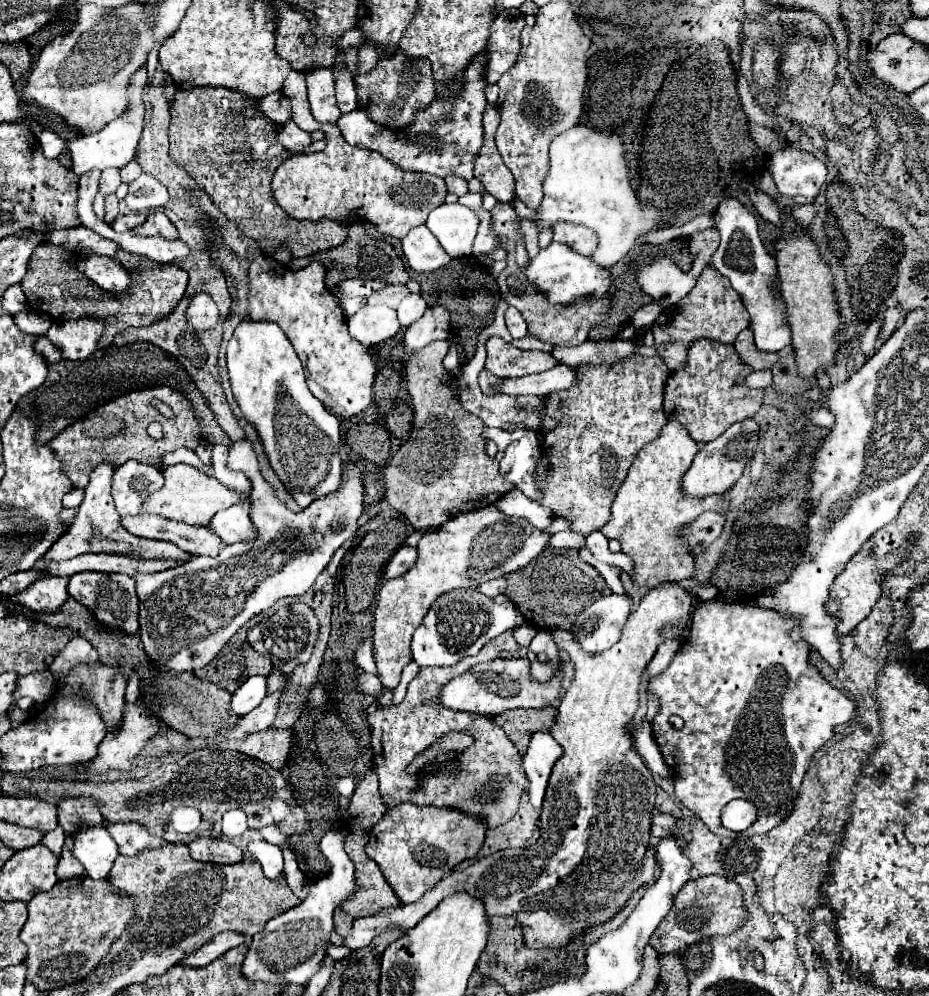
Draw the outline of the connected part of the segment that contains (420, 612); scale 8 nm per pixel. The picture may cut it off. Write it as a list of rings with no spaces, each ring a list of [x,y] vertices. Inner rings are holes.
[[[494,505],[460,513],[436,531],[422,535],[416,545],[418,559],[414,567],[392,581],[384,581],[376,591],[372,639],[380,683],[390,691],[396,689],[404,665],[412,661],[412,633],[442,593],[452,591],[454,587],[478,587],[488,579],[498,579],[506,573],[518,571],[540,555],[548,541],[550,535],[538,531],[526,519],[502,515]]]

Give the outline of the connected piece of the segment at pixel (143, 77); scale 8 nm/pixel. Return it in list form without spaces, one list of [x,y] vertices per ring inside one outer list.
[[[146,65],[140,67],[140,71],[136,71],[130,79],[130,95],[128,95],[128,107],[124,109],[124,115],[120,115],[118,119],[114,119],[112,123],[108,123],[102,131],[94,133],[94,135],[82,135],[82,137],[76,137],[72,141],[66,141],[62,139],[60,135],[56,135],[54,131],[50,129],[44,129],[40,135],[38,135],[38,141],[42,145],[42,151],[48,159],[56,159],[60,153],[68,151],[72,155],[72,161],[74,161],[74,171],[76,175],[82,175],[86,171],[92,171],[92,169],[98,169],[98,171],[104,171],[108,167],[114,167],[114,169],[122,169],[124,165],[128,165],[134,155],[136,155],[136,145],[138,145],[138,139],[140,139],[140,133],[142,133],[142,125],[144,125],[144,101],[142,101],[142,89],[144,85],[148,83],[148,71],[146,71]]]

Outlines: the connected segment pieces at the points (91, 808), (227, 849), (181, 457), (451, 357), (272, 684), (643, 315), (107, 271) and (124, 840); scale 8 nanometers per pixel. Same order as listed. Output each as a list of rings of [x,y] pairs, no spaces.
[[[64,799],[58,805],[58,819],[62,829],[66,825],[100,825],[104,817],[98,809],[98,803],[90,799]]]
[[[200,837],[194,839],[190,845],[190,855],[196,861],[212,861],[212,863],[238,863],[244,859],[244,851],[230,841]]]
[[[180,447],[180,449],[176,449],[176,451],[164,453],[164,457],[160,459],[160,467],[168,467],[168,465],[172,465],[172,463],[188,463],[188,465],[194,465],[196,469],[202,467],[200,461],[198,461],[198,457],[196,457],[190,449],[186,449],[186,447]]]
[[[450,347],[448,355],[444,357],[444,369],[450,373],[450,375],[458,375],[460,373],[460,363],[458,363],[458,355],[456,355],[456,349]]]
[[[272,671],[268,677],[268,693],[284,693],[288,689],[288,675]]]
[[[652,301],[650,305],[644,305],[636,311],[634,319],[632,319],[632,325],[634,325],[634,331],[640,333],[642,329],[648,329],[652,327],[652,323],[658,319],[658,315],[662,313],[662,307],[658,305],[658,301]]]
[[[86,255],[78,263],[78,271],[92,279],[104,291],[120,293],[132,283],[132,275],[118,261],[102,255]]]
[[[106,823],[110,835],[120,847],[120,855],[136,855],[146,847],[160,847],[164,839],[150,835],[140,823]]]

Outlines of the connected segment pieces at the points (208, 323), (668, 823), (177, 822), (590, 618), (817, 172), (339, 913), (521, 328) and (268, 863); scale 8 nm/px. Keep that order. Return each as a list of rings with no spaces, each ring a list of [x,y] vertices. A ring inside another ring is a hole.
[[[200,293],[200,295],[194,297],[194,301],[190,301],[188,321],[196,329],[210,329],[210,327],[216,325],[216,321],[218,321],[218,307],[210,299],[210,295]]]
[[[654,813],[652,815],[652,827],[650,833],[654,837],[666,837],[666,835],[676,835],[678,833],[678,823],[676,817],[672,815],[664,815],[664,813]]]
[[[176,807],[170,813],[170,825],[178,831],[178,833],[192,833],[196,831],[196,823],[198,823],[200,813],[194,807]]]
[[[606,595],[584,609],[572,625],[572,635],[584,651],[596,653],[612,647],[630,617],[634,601],[628,595]]]
[[[786,143],[770,157],[770,175],[780,195],[814,199],[826,181],[828,169],[812,153],[798,151]]]
[[[336,909],[336,913],[334,913],[334,927],[336,927],[336,933],[338,935],[346,935],[348,933],[348,929],[350,929],[350,925],[352,925],[352,917],[348,917],[342,909]]]
[[[508,307],[506,313],[504,313],[504,317],[506,317],[506,327],[508,327],[508,331],[510,331],[510,335],[514,339],[520,339],[520,337],[526,337],[528,335],[526,321],[524,321],[522,313],[516,311],[516,307]]]
[[[250,841],[248,843],[248,855],[262,863],[264,875],[276,883],[286,883],[284,879],[284,859],[280,847],[268,843],[268,841]]]

